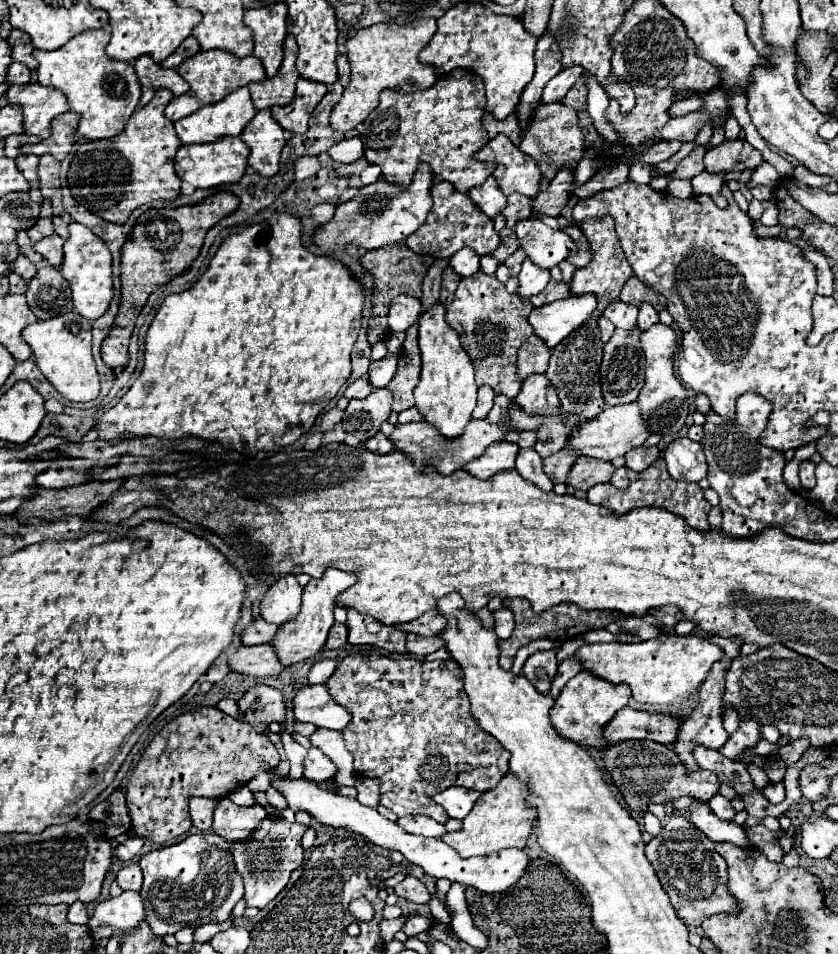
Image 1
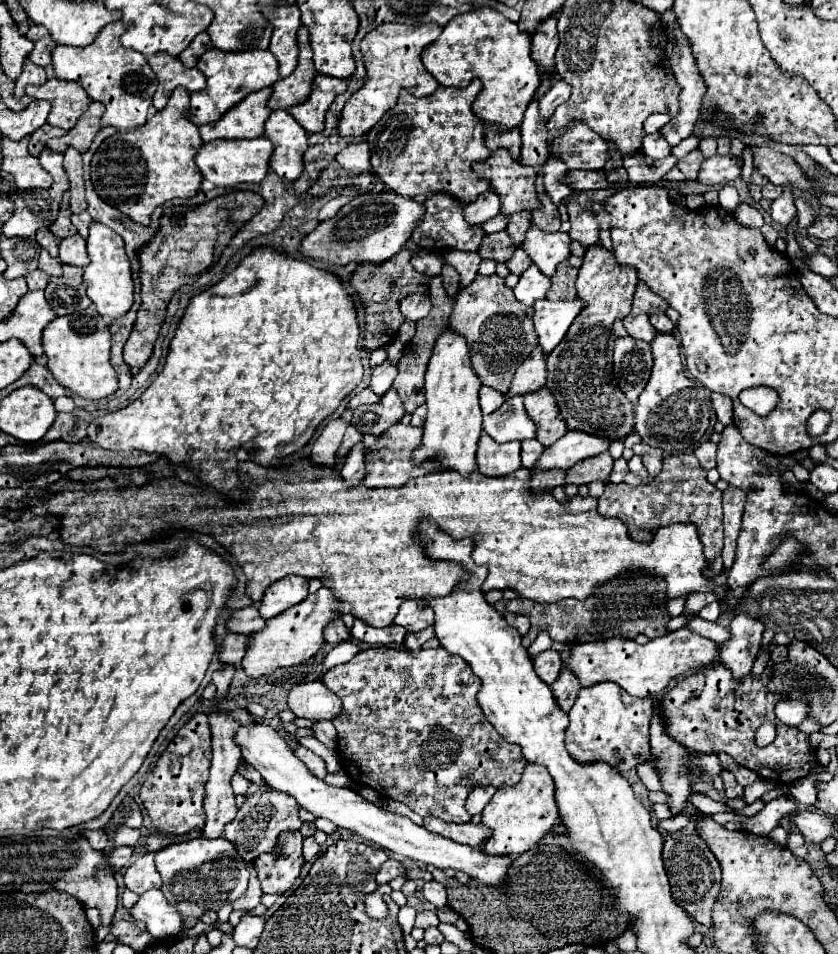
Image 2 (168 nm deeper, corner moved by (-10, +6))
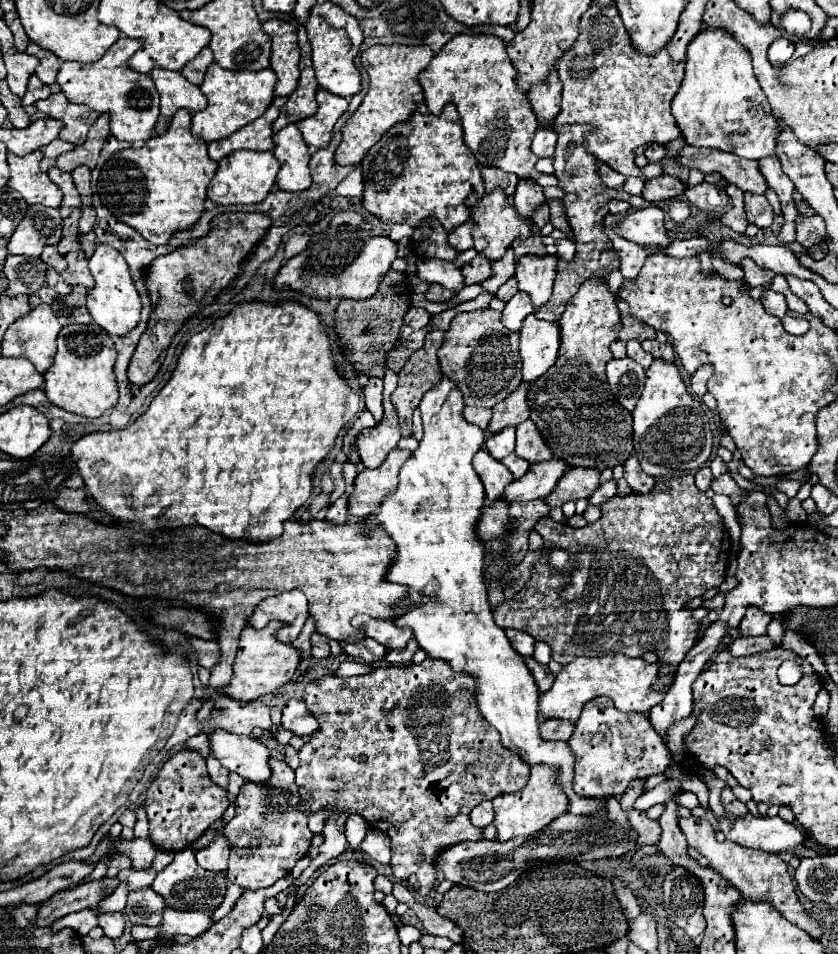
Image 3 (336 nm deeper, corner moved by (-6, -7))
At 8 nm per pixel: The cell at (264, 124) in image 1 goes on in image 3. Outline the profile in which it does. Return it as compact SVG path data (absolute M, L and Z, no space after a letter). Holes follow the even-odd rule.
M295 124L279 130L275 136L275 158L281 164L277 186L285 192L301 192L311 186L309 148Z

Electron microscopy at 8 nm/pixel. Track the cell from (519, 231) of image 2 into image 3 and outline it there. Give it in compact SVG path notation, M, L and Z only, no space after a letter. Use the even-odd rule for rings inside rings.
M509 248L501 260L493 262L491 264L491 270L493 270L491 276L485 282L481 282L481 286L483 286L483 292L495 294L497 288L501 284L505 284L515 274L515 256L513 256L513 250Z

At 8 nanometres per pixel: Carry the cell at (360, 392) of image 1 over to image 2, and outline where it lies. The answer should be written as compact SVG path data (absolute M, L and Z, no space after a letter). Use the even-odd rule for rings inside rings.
M365 387L363 391L359 391L357 395L353 395L351 397L351 401L349 401L349 407L351 409L355 409L357 405L365 405L365 403L377 403L379 401L379 395L375 395L369 387Z

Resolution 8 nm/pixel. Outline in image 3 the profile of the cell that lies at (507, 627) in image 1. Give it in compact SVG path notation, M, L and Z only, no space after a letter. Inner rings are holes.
M505 630L505 634L507 634L511 646L515 648L515 652L519 656L523 656L523 658L525 656L533 656L533 652L535 652L535 640L529 634L519 632L519 630Z

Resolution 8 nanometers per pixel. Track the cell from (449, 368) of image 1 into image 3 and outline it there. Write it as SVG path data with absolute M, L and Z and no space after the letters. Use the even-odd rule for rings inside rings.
M443 378L435 388L431 388L431 390L423 396L423 400L421 400L421 404L419 404L419 410L421 410L421 414L423 414L423 428L425 428L425 434L423 434L423 438L421 438L417 450L411 452L411 458L403 464L401 474L399 474L399 486L397 486L397 490L395 490L393 494L387 494L387 496L383 498L383 502L379 504L379 508L365 520L365 528L367 528L367 530L383 528L383 530L387 532L387 536L393 538L393 542L395 542L395 546L397 546L397 554L395 554L395 560L391 562L391 568L387 570L387 580L391 580L391 582L395 582L395 584L407 584L407 604L417 604L417 608L407 610L405 614L395 616L393 624L395 624L395 626L401 626L401 628L403 628L403 626L409 626L409 628L413 630L413 636L415 636L415 640L417 640L417 644L419 644L421 650L425 650L429 656L435 656L435 658L441 658L441 660L451 662L451 666L457 666L457 668L459 668L457 672L463 672L463 674L475 678L479 710L481 710L483 718L485 718L491 726L495 726L495 728L499 730L503 746L509 748L511 752L517 752L529 766L533 766L533 764L549 764L549 766L557 766L557 768L559 768L559 772L561 772L559 780L561 780L561 786L563 786L563 790L565 790L565 794L567 794L567 798L569 798L569 812L571 812L571 814L577 814L577 816L589 816L591 812L593 812L593 814L603 814L603 812L605 812L605 806L603 806L605 800L595 800L595 798L583 798L583 796L577 796L575 790L573 790L573 786L571 786L571 774L573 774L573 762L575 762L575 756L573 756L569 744L567 744L567 742L547 742L547 740L543 740L543 738L539 736L539 724L537 724L539 688L537 688L537 684L535 684L535 680L533 680L533 676L531 676L527 664L523 662L523 658L511 648L511 642L507 640L503 628L499 628L499 626L495 624L495 620L493 620L491 606L489 606L489 600L487 600L487 588L485 588L485 580L483 580L485 546L483 546L483 542L481 542L481 538L479 538L479 534L477 534L477 522L479 522L481 510L483 510L483 506L485 506L485 490L483 490L483 482L479 480L477 472L475 472L473 466L471 466L471 458L475 456L477 450L481 450L481 446L483 446L483 442L485 442L485 432L483 432L481 428L475 428L475 424L469 424L469 422L461 416L463 406L465 406L465 404L463 404L463 396L459 394L457 386L455 386L449 378Z

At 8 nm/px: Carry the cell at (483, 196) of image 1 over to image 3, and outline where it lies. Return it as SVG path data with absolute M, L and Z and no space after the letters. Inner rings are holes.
M465 222L465 224L461 224L459 228L455 228L455 230L447 236L447 244L451 244L451 248L459 248L459 252L469 250L469 248L473 246L471 228L473 228L471 222Z

